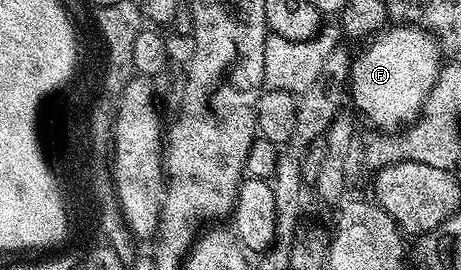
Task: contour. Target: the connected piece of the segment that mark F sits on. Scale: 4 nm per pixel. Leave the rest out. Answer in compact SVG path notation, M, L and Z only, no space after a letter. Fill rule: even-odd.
M396 23L366 41L367 49L351 61L349 100L383 134L395 134L419 119L439 78L441 45L425 28ZM395 27L395 28L391 28Z

